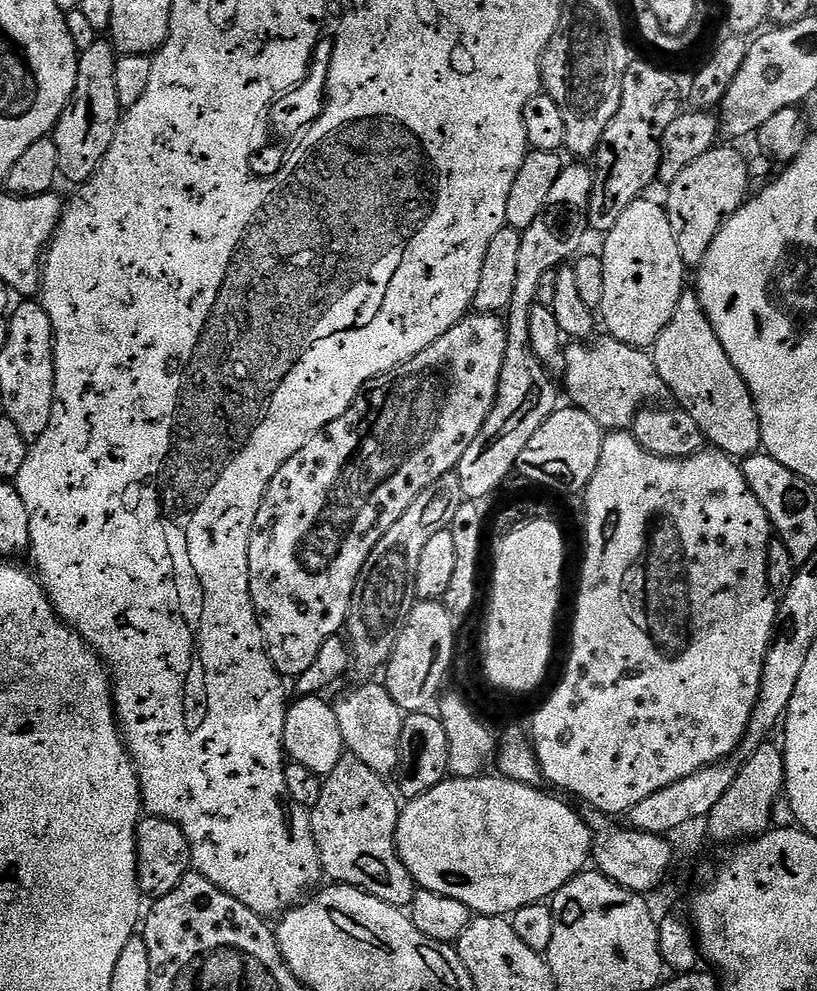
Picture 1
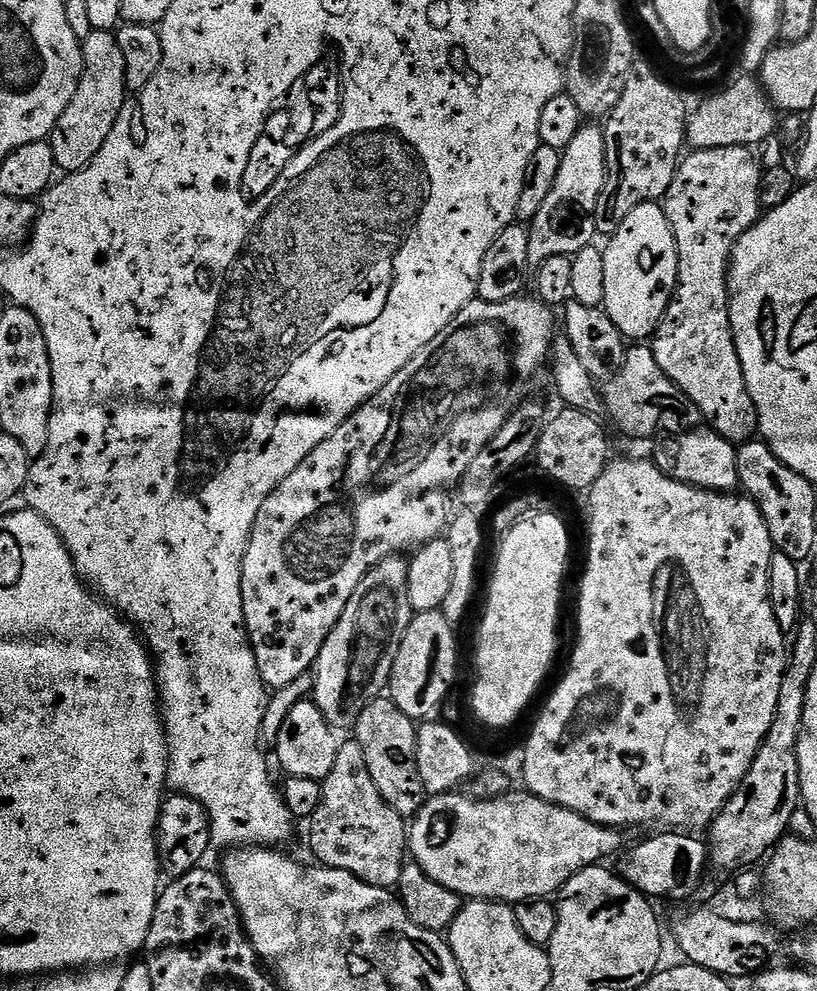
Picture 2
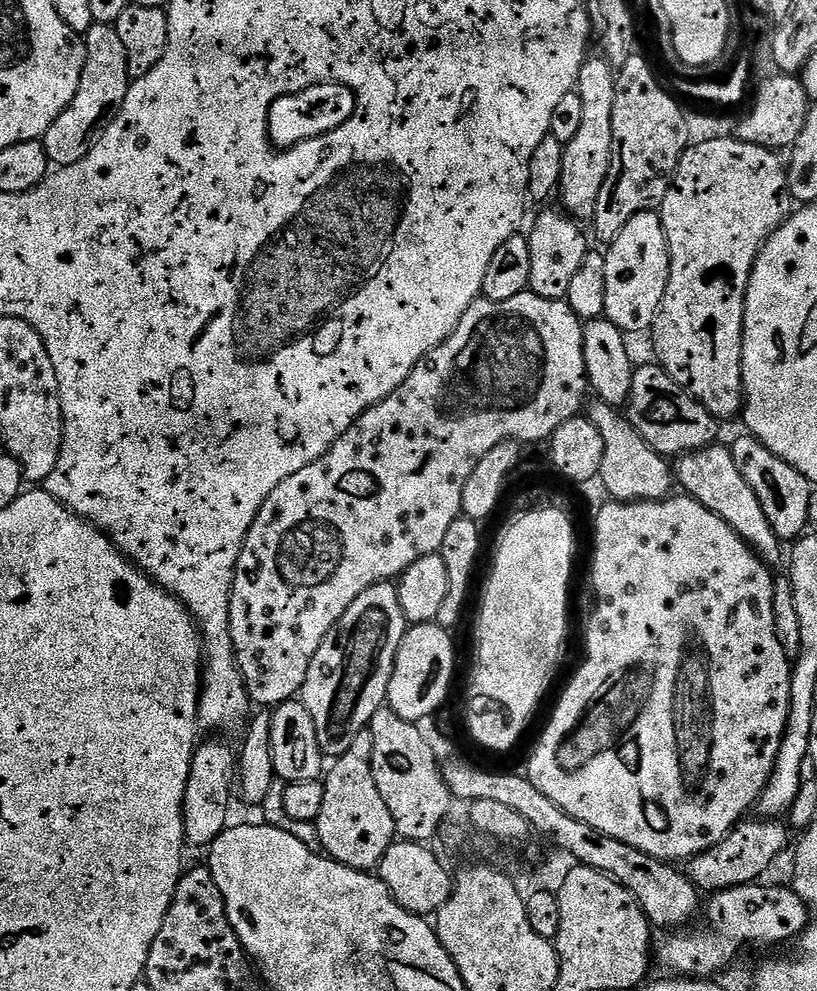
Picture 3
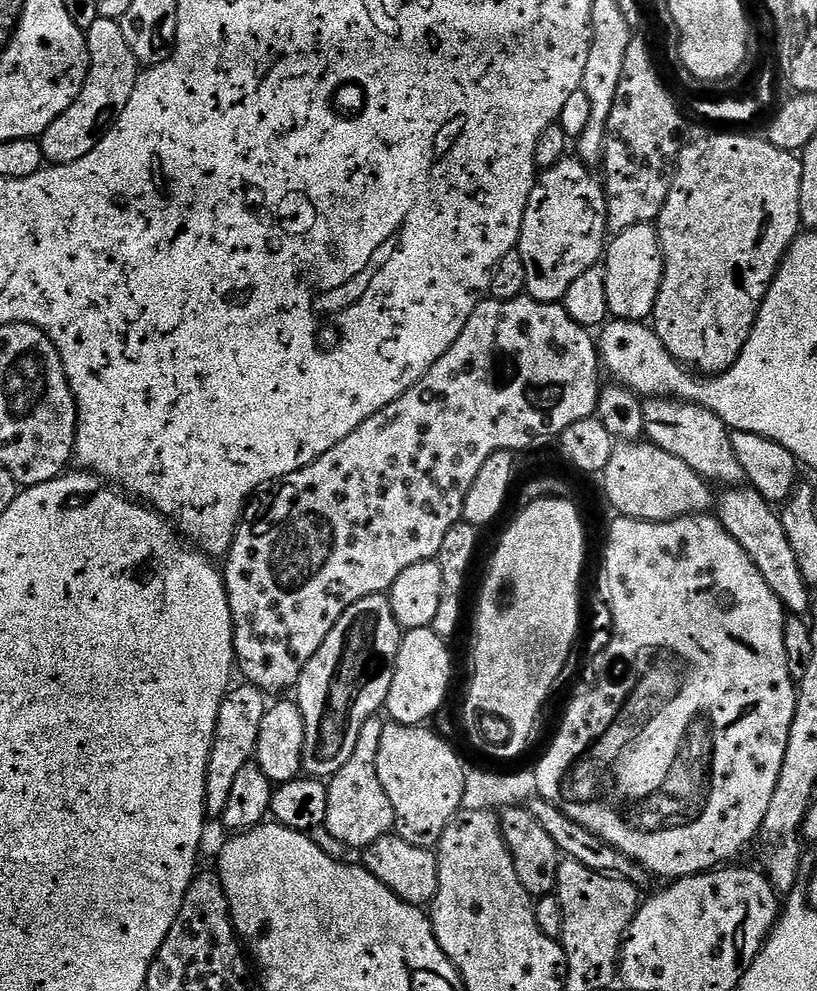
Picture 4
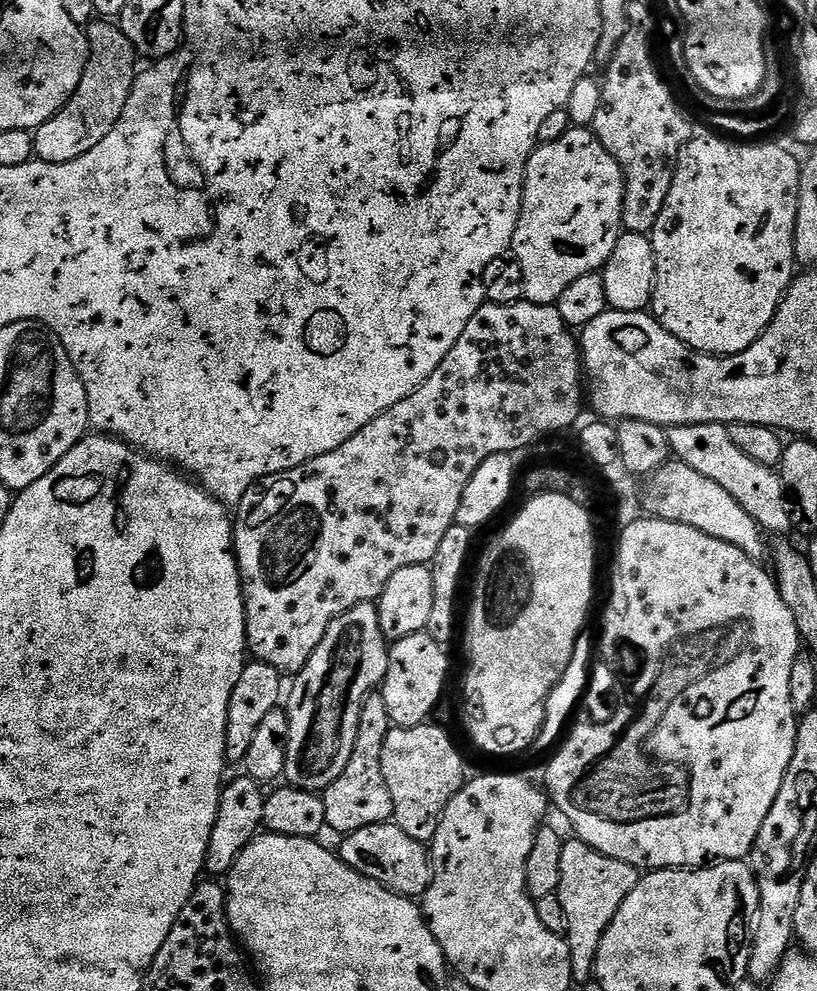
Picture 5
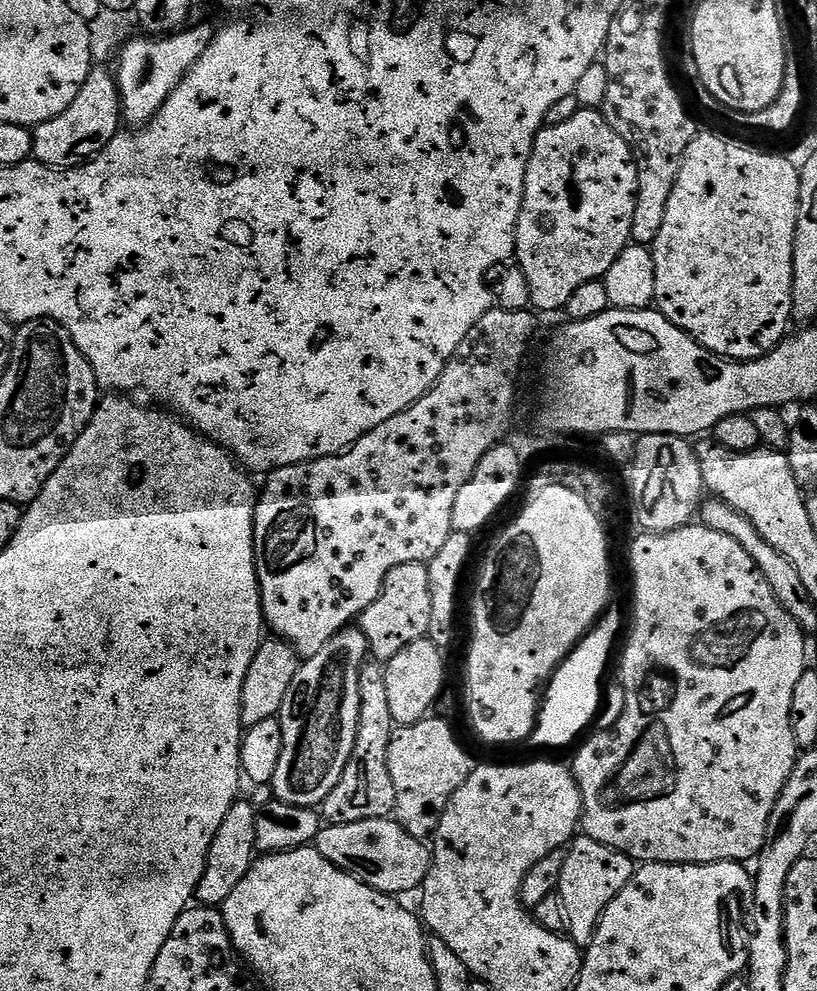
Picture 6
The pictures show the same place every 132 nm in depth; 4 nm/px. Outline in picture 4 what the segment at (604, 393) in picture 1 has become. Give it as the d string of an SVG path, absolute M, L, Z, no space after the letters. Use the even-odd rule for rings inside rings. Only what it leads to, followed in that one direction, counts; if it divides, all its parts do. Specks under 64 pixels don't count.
M657 396L644 400L644 436L657 444L666 454L682 458L690 470L709 482L724 484L720 486L740 486L745 483L744 471L734 454L732 432L710 410L692 404L687 400L677 400L671 396Z

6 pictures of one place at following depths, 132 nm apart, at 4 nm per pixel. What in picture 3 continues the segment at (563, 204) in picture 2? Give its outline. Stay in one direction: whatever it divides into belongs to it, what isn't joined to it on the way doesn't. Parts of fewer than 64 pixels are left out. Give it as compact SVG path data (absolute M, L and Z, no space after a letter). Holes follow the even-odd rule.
M592 54L585 59L574 91L582 98L582 126L578 134L574 134L574 138L564 145L558 197L564 203L562 208L567 215L580 222L588 222L594 214L602 182L606 182L614 142L616 72L603 55Z

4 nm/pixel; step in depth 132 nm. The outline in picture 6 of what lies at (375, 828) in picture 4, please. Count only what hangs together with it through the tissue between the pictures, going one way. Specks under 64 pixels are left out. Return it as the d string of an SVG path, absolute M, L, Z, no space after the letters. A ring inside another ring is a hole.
M376 662L365 663L360 672L360 721L354 750L342 778L322 805L322 816L328 824L383 820L395 813L394 782L390 782L388 765L393 731L394 721L390 714L384 668Z

